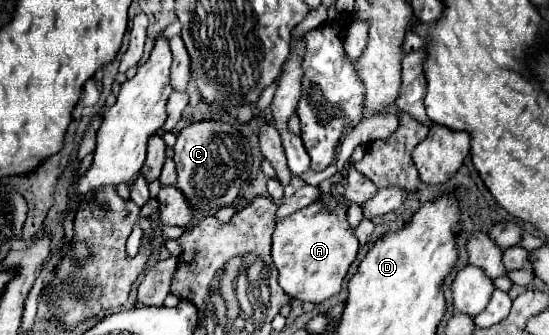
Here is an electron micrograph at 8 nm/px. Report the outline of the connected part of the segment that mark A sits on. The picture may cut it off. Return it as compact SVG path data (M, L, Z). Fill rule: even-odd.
M322 194L314 204L278 220L272 234L272 262L278 268L278 282L292 298L320 304L340 292L358 246L346 220L346 208L336 198Z

